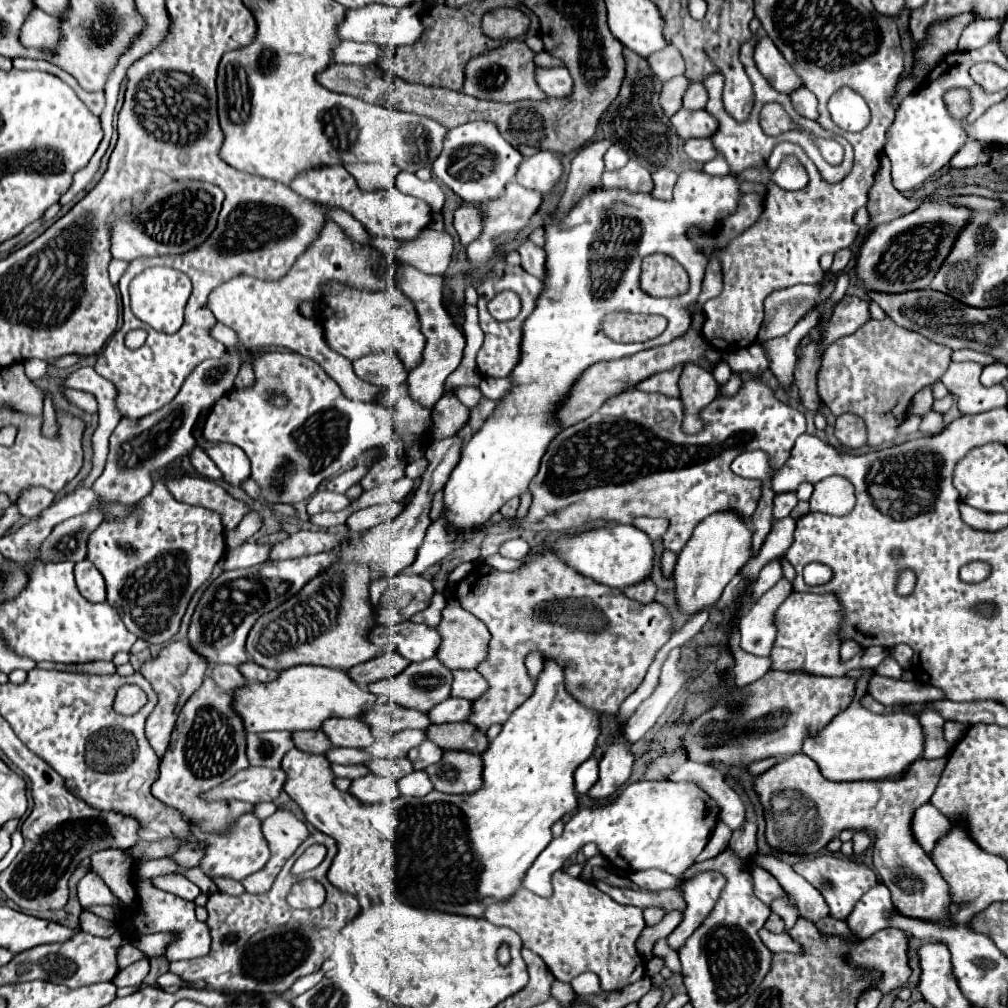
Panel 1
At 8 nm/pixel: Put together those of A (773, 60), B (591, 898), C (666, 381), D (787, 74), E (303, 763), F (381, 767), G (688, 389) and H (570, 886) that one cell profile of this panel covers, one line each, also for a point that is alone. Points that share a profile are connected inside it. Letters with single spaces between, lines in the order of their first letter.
A D
B H
C
E
F
G

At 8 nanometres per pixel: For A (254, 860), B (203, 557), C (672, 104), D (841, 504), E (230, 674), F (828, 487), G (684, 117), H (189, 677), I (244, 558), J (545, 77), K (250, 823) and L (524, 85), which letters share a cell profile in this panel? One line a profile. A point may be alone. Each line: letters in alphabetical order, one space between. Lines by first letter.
A K
B
C
D F
E
G
H
I
J
L

